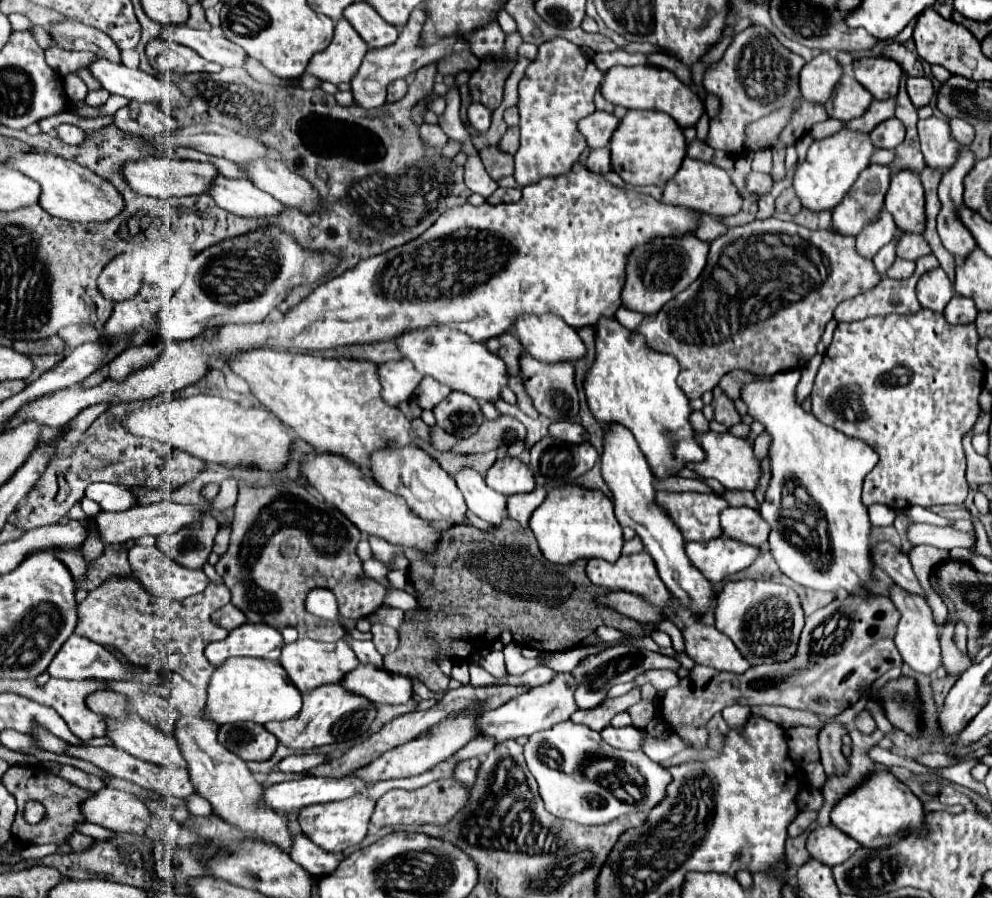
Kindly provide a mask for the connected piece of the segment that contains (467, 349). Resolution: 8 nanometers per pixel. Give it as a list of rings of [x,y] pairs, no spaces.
[[[425,328],[425,332],[409,332],[409,336],[399,336],[395,340],[407,360],[423,374],[447,384],[455,392],[473,396],[479,404],[501,400],[501,388],[507,384],[505,362],[491,354],[485,344],[469,340],[463,332],[455,328]]]

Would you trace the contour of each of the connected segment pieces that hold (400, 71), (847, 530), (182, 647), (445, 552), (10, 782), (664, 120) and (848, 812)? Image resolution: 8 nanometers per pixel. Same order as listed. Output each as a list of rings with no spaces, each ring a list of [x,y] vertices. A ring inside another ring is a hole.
[[[417,6],[411,12],[407,24],[399,30],[399,38],[397,38],[395,44],[383,46],[383,48],[373,48],[373,50],[369,50],[365,54],[365,58],[363,58],[357,74],[351,80],[351,94],[355,98],[355,106],[365,108],[365,110],[383,106],[385,104],[385,92],[387,92],[387,84],[389,82],[393,82],[397,78],[405,78],[407,74],[417,72],[419,68],[427,66],[427,64],[433,64],[433,62],[437,62],[437,60],[441,60],[441,58],[445,58],[445,56],[449,56],[453,52],[455,44],[459,42],[457,36],[445,38],[445,40],[439,40],[439,42],[435,42],[431,46],[421,48],[419,46],[419,34],[421,34],[423,24],[425,24],[425,10]]]
[[[799,370],[779,372],[771,380],[757,380],[743,388],[741,398],[749,406],[749,414],[765,424],[771,434],[771,484],[761,504],[759,512],[769,522],[769,550],[779,564],[781,572],[793,582],[815,588],[821,592],[867,592],[867,582],[873,580],[873,560],[871,560],[871,522],[867,508],[861,502],[861,484],[865,474],[877,464],[877,452],[859,438],[849,438],[825,424],[821,424],[813,414],[807,414],[795,404],[795,386],[799,382]],[[785,482],[795,482],[807,490],[811,500],[823,512],[827,522],[827,546],[801,546],[783,532],[779,522],[781,510],[781,490]]]
[[[111,578],[79,604],[79,622],[75,634],[87,637],[102,646],[113,646],[135,666],[159,670],[165,666],[165,652],[169,670],[181,674],[185,680],[197,686],[207,686],[215,666],[209,664],[203,650],[207,644],[225,638],[229,632],[211,622],[211,612],[229,604],[231,594],[225,586],[209,584],[205,592],[189,596],[183,602],[161,602],[151,596],[143,586],[129,578]]]
[[[505,520],[505,524],[501,524],[501,528],[495,528],[493,532],[483,532],[477,528],[451,528],[443,532],[439,550],[433,556],[421,556],[421,552],[413,552],[411,548],[405,552],[405,556],[409,560],[407,578],[409,584],[419,592],[417,602],[421,608],[405,612],[405,620],[399,628],[401,644],[395,652],[385,656],[383,668],[409,680],[421,680],[435,694],[445,692],[449,682],[449,676],[445,676],[437,664],[437,654],[443,654],[451,660],[465,660],[489,648],[505,630],[513,634],[513,642],[517,642],[519,646],[535,648],[539,652],[571,650],[579,646],[587,636],[591,636],[601,624],[631,634],[633,638],[647,636],[647,630],[637,620],[621,616],[611,606],[597,604],[597,596],[611,590],[595,586],[585,576],[585,558],[575,560],[567,566],[549,562],[541,554],[533,532],[517,524],[515,520]]]
[[[13,766],[3,774],[3,786],[17,800],[17,816],[15,816],[13,826],[11,826],[11,834],[13,834],[13,840],[21,846],[61,844],[61,842],[65,842],[75,832],[75,826],[85,822],[85,816],[81,814],[81,804],[83,804],[83,800],[93,796],[91,790],[83,790],[83,788],[71,784],[69,780],[45,770],[43,766],[31,766],[31,768],[29,766]],[[29,800],[41,802],[47,810],[45,820],[37,826],[31,826],[23,820],[23,808],[25,808],[25,802],[29,802]]]
[[[627,110],[627,114],[621,118],[617,130],[613,132],[611,138],[611,168],[627,182],[633,186],[659,186],[663,188],[667,184],[667,180],[681,168],[681,162],[685,158],[687,152],[687,142],[685,136],[681,132],[681,128],[677,126],[677,122],[667,116],[665,112],[657,112],[657,110]]]
[[[889,770],[871,772],[859,786],[847,792],[831,810],[831,824],[857,840],[861,846],[879,848],[899,840],[905,832],[919,832],[925,814],[921,800]]]

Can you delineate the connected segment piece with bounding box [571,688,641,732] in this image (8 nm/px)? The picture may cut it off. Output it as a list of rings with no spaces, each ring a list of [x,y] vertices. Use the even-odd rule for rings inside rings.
[[[635,688],[635,690],[627,692],[625,696],[607,700],[603,706],[597,706],[597,708],[593,708],[593,710],[577,710],[577,712],[571,716],[571,722],[589,726],[589,728],[601,732],[601,728],[605,728],[615,714],[627,710],[629,706],[633,706],[633,704],[639,702],[639,700],[641,700],[641,694],[639,694],[639,688]]]

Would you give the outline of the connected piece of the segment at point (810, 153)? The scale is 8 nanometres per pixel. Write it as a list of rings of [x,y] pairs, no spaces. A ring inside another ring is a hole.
[[[843,126],[833,136],[815,140],[807,150],[805,160],[795,170],[793,186],[795,186],[795,192],[801,200],[801,204],[813,212],[833,210],[843,200],[843,196],[849,192],[849,188],[857,180],[859,172],[867,168],[873,150],[875,150],[875,146],[871,144],[869,134],[851,130],[847,126]]]

